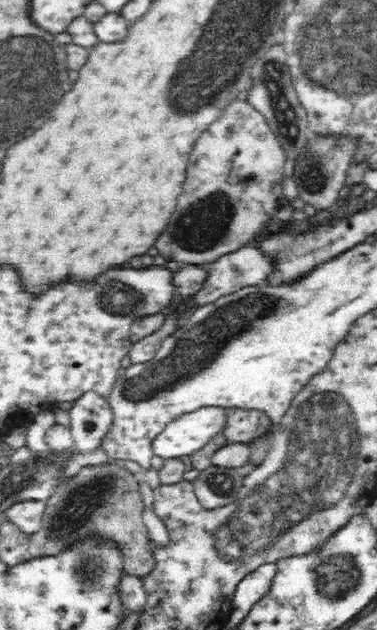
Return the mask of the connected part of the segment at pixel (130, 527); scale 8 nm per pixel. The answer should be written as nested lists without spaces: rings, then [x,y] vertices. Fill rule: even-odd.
[[[117,462],[81,468],[68,483],[54,488],[46,501],[46,508],[41,528],[29,539],[28,553],[31,560],[37,556],[57,554],[63,544],[95,532],[120,544],[121,551],[125,553],[126,575],[145,578],[155,568],[154,541],[149,538],[149,531],[143,522],[145,506],[139,492],[139,483],[129,470]],[[73,522],[75,532],[69,532],[69,526],[73,528]]]

